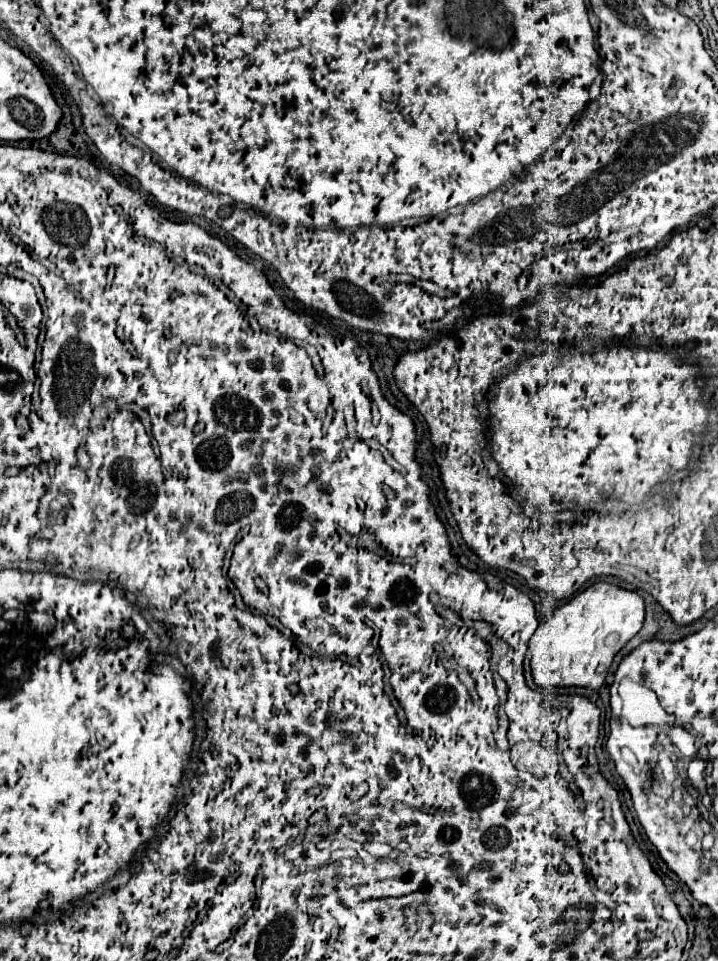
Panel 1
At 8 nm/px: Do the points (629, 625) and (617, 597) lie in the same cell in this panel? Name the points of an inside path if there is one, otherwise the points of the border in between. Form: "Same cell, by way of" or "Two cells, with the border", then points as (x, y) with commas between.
Same cell, by way of (622, 626)

